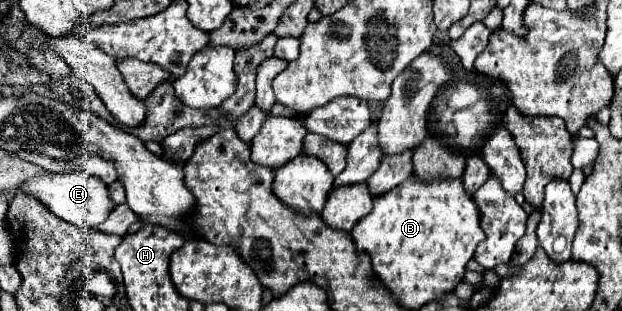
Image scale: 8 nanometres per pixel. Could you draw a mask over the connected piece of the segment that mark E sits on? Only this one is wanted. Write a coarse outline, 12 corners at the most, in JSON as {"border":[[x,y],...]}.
{"border":[[52,173],[20,191],[90,231],[116,207],[90,173]]}

